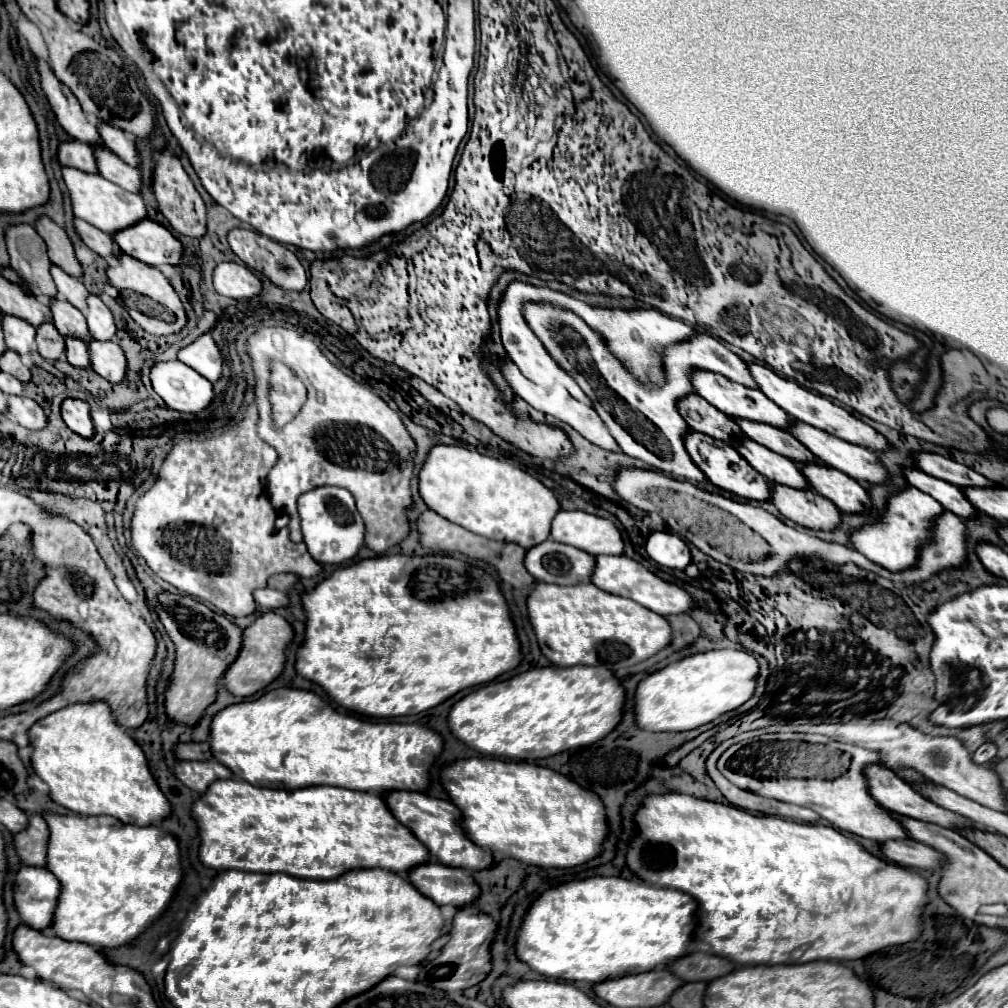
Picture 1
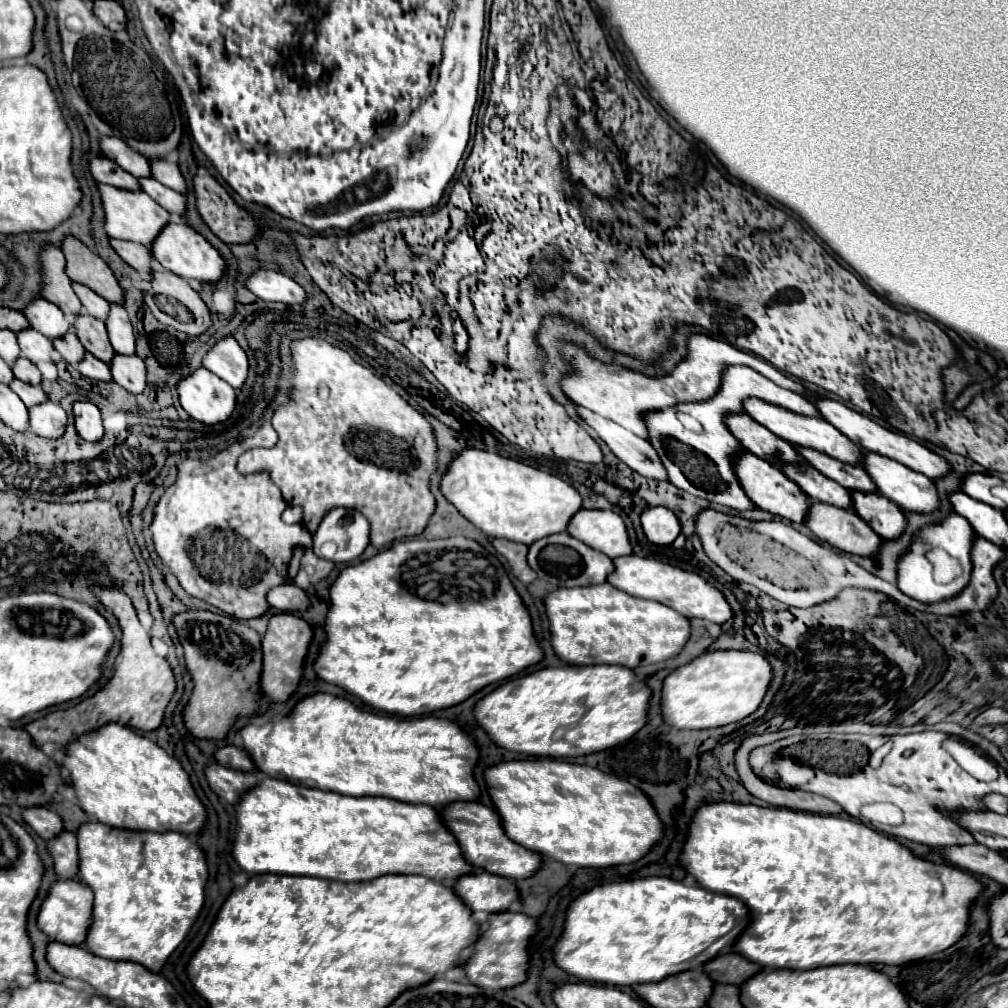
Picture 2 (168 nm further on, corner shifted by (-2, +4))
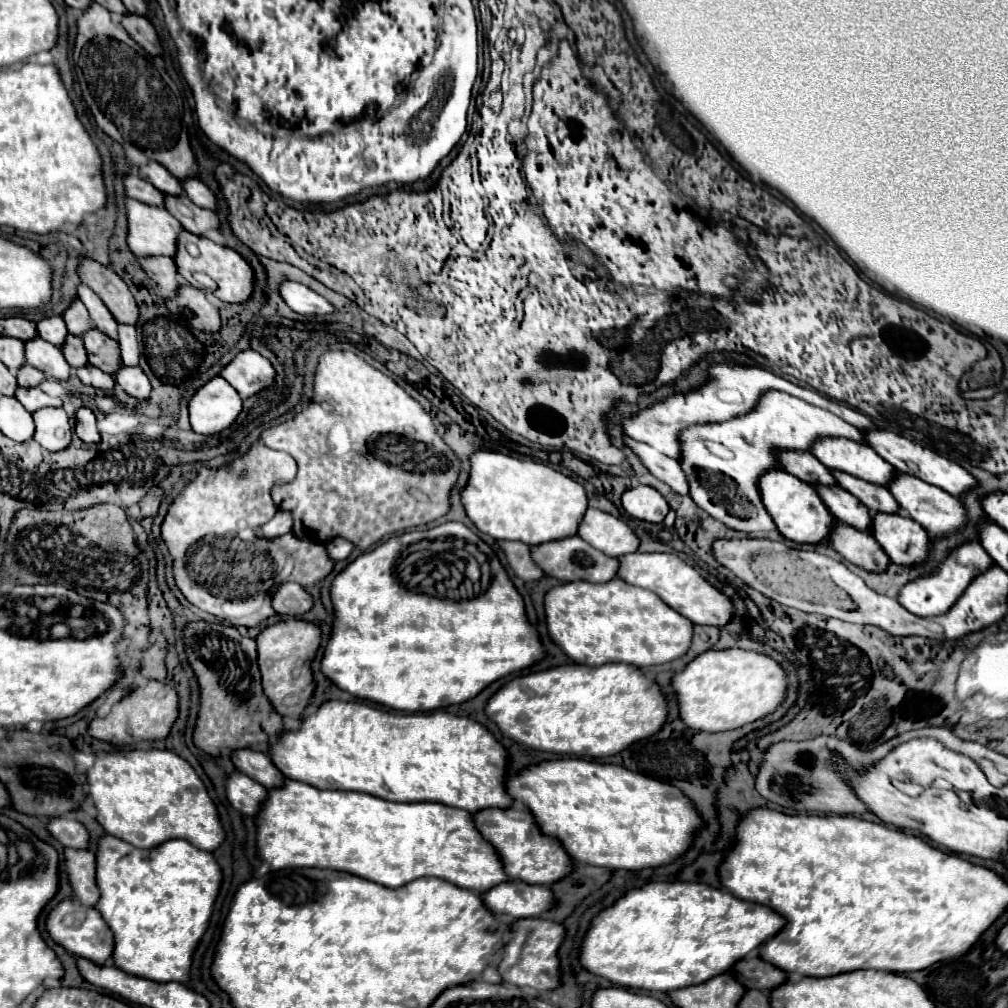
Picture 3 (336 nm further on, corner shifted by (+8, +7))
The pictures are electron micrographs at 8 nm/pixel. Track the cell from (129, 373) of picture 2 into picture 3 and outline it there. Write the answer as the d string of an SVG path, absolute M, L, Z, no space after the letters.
M123 367L115 379L117 385L121 385L131 397L141 401L151 397L151 383L141 367Z

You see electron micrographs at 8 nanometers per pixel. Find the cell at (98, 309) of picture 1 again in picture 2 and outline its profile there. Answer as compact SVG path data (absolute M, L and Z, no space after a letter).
M113 304L109 308L109 316L105 320L109 342L119 354L135 354L135 334L129 322L129 316L121 304Z

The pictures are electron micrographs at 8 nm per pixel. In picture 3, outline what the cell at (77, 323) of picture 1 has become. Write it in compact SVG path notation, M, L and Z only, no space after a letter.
M91 329L89 333L85 333L83 337L85 341L85 349L89 353L89 363L99 367L101 371L115 375L121 367L123 361L119 357L119 343L113 341L111 337L107 337L105 333Z

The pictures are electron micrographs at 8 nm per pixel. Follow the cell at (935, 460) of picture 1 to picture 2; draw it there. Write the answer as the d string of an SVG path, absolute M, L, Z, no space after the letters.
M975 472L975 474L967 474L967 476L963 478L961 490L963 490L967 496L979 500L979 502L985 502L985 504L989 504L989 506L993 506L993 508L999 508L999 510L1007 510L1007 504L1005 504L999 496L995 496L995 494L991 492L991 488L997 486L997 484L1005 486L1005 482L1003 482L1001 478L997 478L997 476Z

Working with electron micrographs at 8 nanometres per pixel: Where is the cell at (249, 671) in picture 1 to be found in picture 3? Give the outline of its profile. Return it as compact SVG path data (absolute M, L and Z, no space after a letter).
M289 619L275 625L265 627L257 637L257 655L259 655L259 671L263 679L265 695L273 701L277 713L293 717L297 721L303 719L307 703L315 693L315 679L311 665L307 665L321 643L321 629L311 621Z

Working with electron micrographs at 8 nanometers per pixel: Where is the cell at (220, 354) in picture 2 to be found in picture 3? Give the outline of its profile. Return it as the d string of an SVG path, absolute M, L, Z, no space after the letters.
M257 351L239 353L221 371L221 377L227 379L243 399L253 397L253 395L265 391L267 387L271 387L275 381L275 375L277 375L277 371L271 365L271 361L263 355L259 355Z

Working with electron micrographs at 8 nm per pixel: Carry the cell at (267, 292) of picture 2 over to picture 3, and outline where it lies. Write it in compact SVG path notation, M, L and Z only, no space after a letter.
M285 281L281 285L281 297L293 311L301 315L329 315L337 311L335 305L329 303L325 297L295 281Z

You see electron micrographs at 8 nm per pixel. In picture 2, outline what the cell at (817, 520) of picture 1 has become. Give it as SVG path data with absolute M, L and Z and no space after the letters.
M813 502L805 516L805 526L819 540L855 556L873 556L881 544L881 538L851 508L845 510L825 502Z

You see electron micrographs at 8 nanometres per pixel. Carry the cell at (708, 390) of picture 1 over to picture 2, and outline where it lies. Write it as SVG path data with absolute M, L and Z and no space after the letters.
M757 398L743 400L743 410L745 410L753 420L761 422L767 430L771 430L771 432L777 434L777 436L783 436L783 438L789 440L791 444L825 452L827 456L831 456L831 458L835 458L835 460L841 460L841 462L847 462L847 464L855 464L855 466L857 466L859 460L861 460L861 448L855 446L851 440L847 440L847 436L843 436L841 432L837 432L837 428L833 428L831 424L827 424L823 418L801 416L801 414L783 410L783 408L775 406L775 404L761 402L761 400L757 400Z

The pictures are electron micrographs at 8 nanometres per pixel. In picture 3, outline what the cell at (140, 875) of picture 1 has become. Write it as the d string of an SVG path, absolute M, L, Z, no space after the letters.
M105 835L97 851L97 885L101 889L99 913L115 933L115 967L135 977L157 983L189 983L191 957L209 927L215 899L221 889L221 869L211 853L193 847L187 841L173 839L155 849L137 849L117 837Z

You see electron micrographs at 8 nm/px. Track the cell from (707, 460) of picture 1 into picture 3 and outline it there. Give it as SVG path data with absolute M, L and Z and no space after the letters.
M769 471L761 477L759 489L761 489L761 497L763 497L763 503L767 505L769 515L773 517L777 529L781 531L781 535L785 539L795 541L795 543L809 543L809 545L829 543L831 529L837 521L813 485L809 485L801 479L795 479L793 475L785 473L785 471L781 471L781 473Z

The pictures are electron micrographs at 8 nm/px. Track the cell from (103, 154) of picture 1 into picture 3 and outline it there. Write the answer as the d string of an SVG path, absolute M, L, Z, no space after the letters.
M167 195L165 199L165 207L167 211L177 217L183 227L187 231L191 231L193 235L203 237L207 231L219 231L221 229L221 221L219 215L215 211L209 209L201 209L197 207L193 201L189 201L187 197L173 197Z

